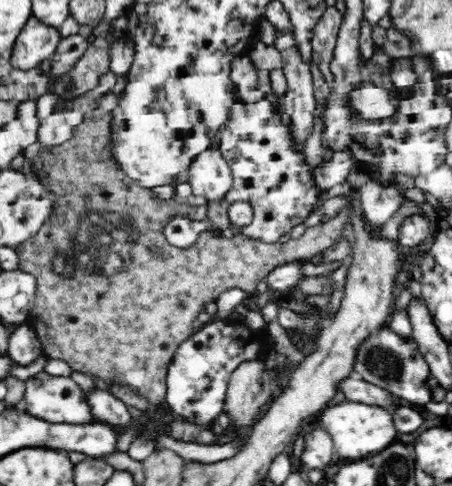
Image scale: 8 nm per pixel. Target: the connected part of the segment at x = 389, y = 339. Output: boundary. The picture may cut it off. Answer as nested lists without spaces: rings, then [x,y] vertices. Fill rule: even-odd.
[[[389,323],[369,333],[357,345],[352,375],[362,378],[366,383],[381,387],[386,393],[396,397],[401,404],[425,409],[425,405],[433,401],[430,364],[422,354],[416,338],[412,334],[403,337],[394,331]]]

